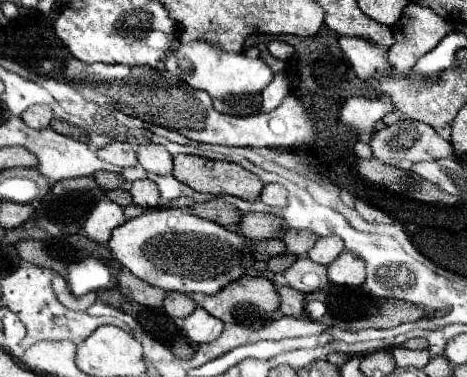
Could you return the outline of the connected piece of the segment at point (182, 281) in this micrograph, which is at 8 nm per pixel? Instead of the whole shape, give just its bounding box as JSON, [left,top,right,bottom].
[109,207,255,295]

